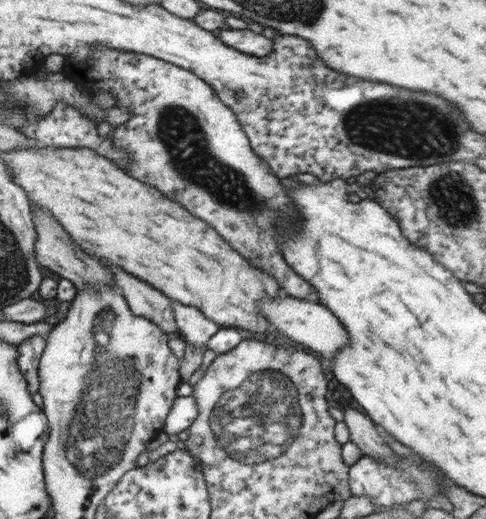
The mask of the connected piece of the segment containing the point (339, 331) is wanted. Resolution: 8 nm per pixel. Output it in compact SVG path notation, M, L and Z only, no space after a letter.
M292 296L277 297L277 299L265 299L265 301L259 303L259 308L274 329L278 329L280 333L293 341L309 347L315 352L315 355L321 353L325 358L331 360L338 349L348 344L347 332L344 331L339 318L318 302L311 303L311 301Z

